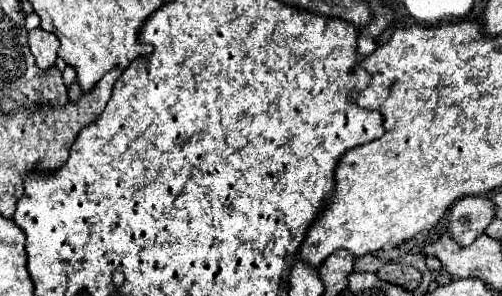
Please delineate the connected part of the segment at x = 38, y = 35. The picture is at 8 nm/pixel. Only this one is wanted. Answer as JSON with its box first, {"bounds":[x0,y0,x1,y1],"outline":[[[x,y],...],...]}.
{"bounds":[29,29,59,69],"outline":[[[43,29],[29,31],[29,47],[41,69],[55,67],[55,59],[57,59],[57,51],[59,51],[57,37],[53,37],[51,33],[45,33]]]}

